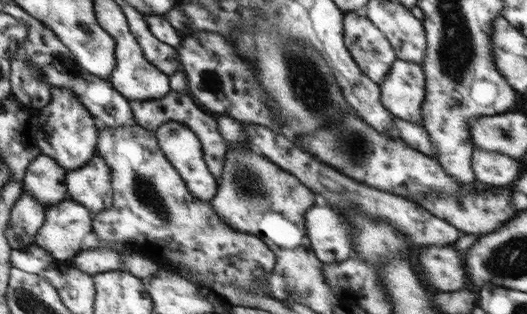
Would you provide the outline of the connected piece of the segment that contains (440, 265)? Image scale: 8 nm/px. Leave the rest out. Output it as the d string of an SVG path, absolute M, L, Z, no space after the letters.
M427 247L419 253L419 265L425 273L429 287L437 291L459 291L469 287L469 275L465 273L457 251L449 247Z

